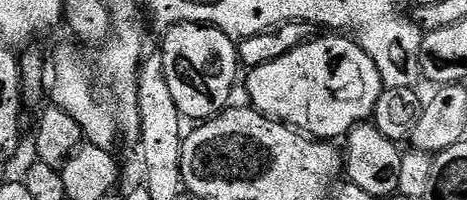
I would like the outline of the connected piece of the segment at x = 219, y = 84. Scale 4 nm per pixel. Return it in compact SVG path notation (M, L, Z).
M174 24L164 36L162 55L166 66L166 82L185 121L203 122L219 116L229 107L236 88L236 71L242 65L237 41L211 24Z

